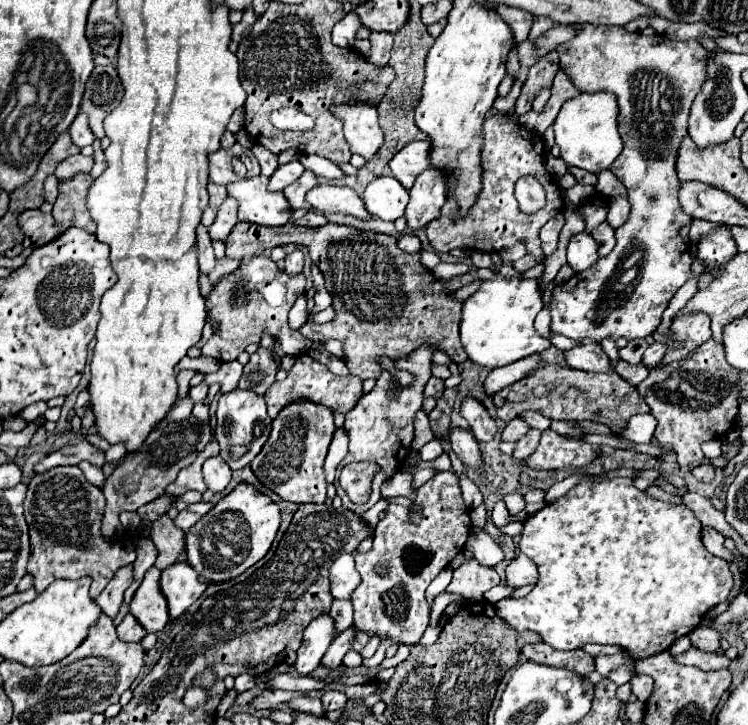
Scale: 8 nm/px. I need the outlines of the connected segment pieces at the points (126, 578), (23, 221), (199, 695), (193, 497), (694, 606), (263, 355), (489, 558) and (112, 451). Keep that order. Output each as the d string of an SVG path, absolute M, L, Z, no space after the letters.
M132 566L120 568L116 572L116 576L108 582L108 586L102 590L102 594L96 598L96 604L102 608L102 612L108 618L116 618L120 604L124 600L124 590L132 584Z
M24 210L18 218L18 224L26 234L24 248L40 248L62 234L62 230L56 228L52 214L44 214L40 210Z
M190 688L188 692L186 692L186 696L184 696L184 704L188 706L188 708L196 708L196 706L202 706L206 702L206 694L204 694L204 690L202 688Z
M190 490L190 492L186 492L186 494L182 494L178 500L176 500L176 510L178 512L182 512L186 506L190 506L190 504L194 504L194 502L200 502L202 500L202 494L200 492L196 492L196 490Z
M584 476L574 488L570 488L564 496L560 496L558 500L546 504L542 510L538 510L536 514L528 516L528 520L524 522L524 530L520 536L520 552L526 554L528 558L534 560L534 564L538 566L538 582L534 586L534 590L518 600L506 598L500 600L496 604L496 614L500 616L500 620L504 620L504 624L508 624L508 628L516 630L516 632L524 632L524 630L532 630L536 634L540 634L540 638L550 644L556 650L576 650L582 648L584 644L596 642L596 644L612 644L612 646L620 646L624 648L624 652L628 652L634 660L640 658L648 658L654 656L658 652L664 652L670 648L670 644L686 634L690 634L706 616L706 612L710 608L714 608L716 604L724 602L732 590L732 574L730 574L730 564L722 558L712 556L704 544L702 544L702 524L700 520L694 516L692 510L688 510L684 504L676 506L670 502L660 502L650 498L646 492L636 490L634 480L632 478L600 478L600 476Z
M258 348L252 356L250 362L244 366L244 374L240 378L240 388L250 388L258 396L264 396L264 392L274 384L276 376L276 364L272 360L272 354L268 348Z
M472 528L465 548L474 554L474 558L482 566L496 566L504 560L504 552L494 544L494 540L482 528Z
M114 444L114 446L110 446L108 452L106 452L106 462L108 462L108 464L116 464L116 462L120 462L124 456L126 456L124 444Z

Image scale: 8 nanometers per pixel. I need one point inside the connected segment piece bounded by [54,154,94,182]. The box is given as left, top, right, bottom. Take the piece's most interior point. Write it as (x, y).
(74, 165)

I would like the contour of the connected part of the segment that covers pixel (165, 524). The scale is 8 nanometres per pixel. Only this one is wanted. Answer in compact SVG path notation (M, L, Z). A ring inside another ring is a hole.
M168 514L160 516L152 528L150 528L150 538L154 546L158 548L158 560L156 566L160 570L172 566L180 552L184 550L184 532L174 526L174 522L168 518Z

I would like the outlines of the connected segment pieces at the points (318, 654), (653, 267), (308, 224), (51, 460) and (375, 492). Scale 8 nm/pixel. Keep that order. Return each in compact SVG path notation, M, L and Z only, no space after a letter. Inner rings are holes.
M328 614L318 616L316 620L312 620L312 624L308 624L308 628L304 630L304 642L294 662L296 674L308 676L312 670L318 668L326 648L332 642L332 634L334 634L334 620Z
M580 24L576 26L576 36L570 42L560 44L560 68L568 76L568 80L580 92L596 92L608 90L616 94L620 114L618 114L618 130L624 140L624 150L612 164L610 172L626 186L632 210L628 220L616 228L616 246L614 250L600 258L592 268L586 272L574 274L568 282L558 284L552 292L550 314L552 314L552 332L562 332L570 340L592 338L596 342L604 338L646 338L662 322L662 312L666 310L670 298L676 290L690 278L692 270L692 256L688 252L690 238L688 230L692 224L692 216L688 216L678 202L680 180L676 176L676 150L680 150L680 140L688 134L688 112L692 108L692 100L696 92L700 92L704 84L706 60L708 50L696 40L674 40L662 34L644 36L644 34L630 34L620 26L594 26L594 24ZM662 76L668 80L668 90L658 92L658 78ZM632 250L642 250L640 264L634 270L624 272L622 262Z
M312 210L312 212L308 212L306 216L294 220L294 224L296 224L296 226L304 226L304 228L320 228L320 226L328 224L328 220L326 220L324 214L318 214L318 212Z
M80 440L74 446L66 446L62 450L48 454L44 460L40 460L34 466L34 472L44 472L44 470L50 470L54 466L62 466L62 464L80 464L82 460L88 460L94 466L102 466L104 454L100 450L96 450L94 446L90 446L86 440Z
M422 346L420 350L416 350L414 354L410 354L410 358L406 360L396 360L396 366L398 368L404 368L408 372L412 372L416 376L414 384L412 386L400 386L396 382L396 386L390 382L394 376L384 370L382 376L378 378L378 384L372 392L364 394L362 400L354 406L354 410L350 410L346 414L346 420L344 420L344 430L350 438L350 450L348 450L348 456L340 462L340 466L336 468L336 480L334 480L334 486L338 490L338 496L342 500L342 506L350 512L358 512L358 514L364 514L368 508L372 508L378 500L380 500L380 486L382 482L392 476L394 472L398 472L404 464L404 460L408 458L410 450L412 450L412 438L414 438L414 414L422 408L422 400L424 400L424 386L428 382L428 378L432 376L430 374L430 366L432 366L432 348L426 348ZM390 392L394 392L398 396L398 400L392 400L390 398ZM350 462L376 462L380 466L380 472L374 476L372 480L372 494L370 494L370 500L362 506L358 504L352 504L350 498L346 496L346 492L340 488L338 484L338 476L340 476L340 470L350 464Z

